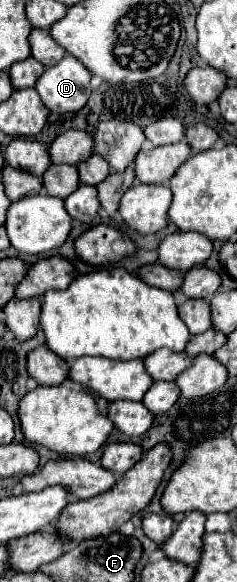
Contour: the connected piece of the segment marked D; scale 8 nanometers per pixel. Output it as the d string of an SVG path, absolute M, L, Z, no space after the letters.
M67 54L59 64L47 68L35 82L35 90L49 112L67 114L77 112L85 106L91 96L89 90L91 74L83 70L83 64Z

